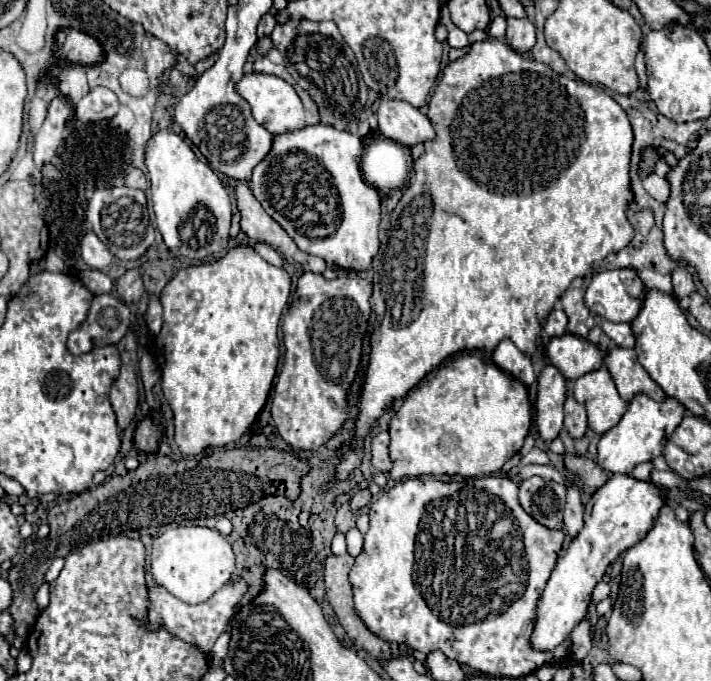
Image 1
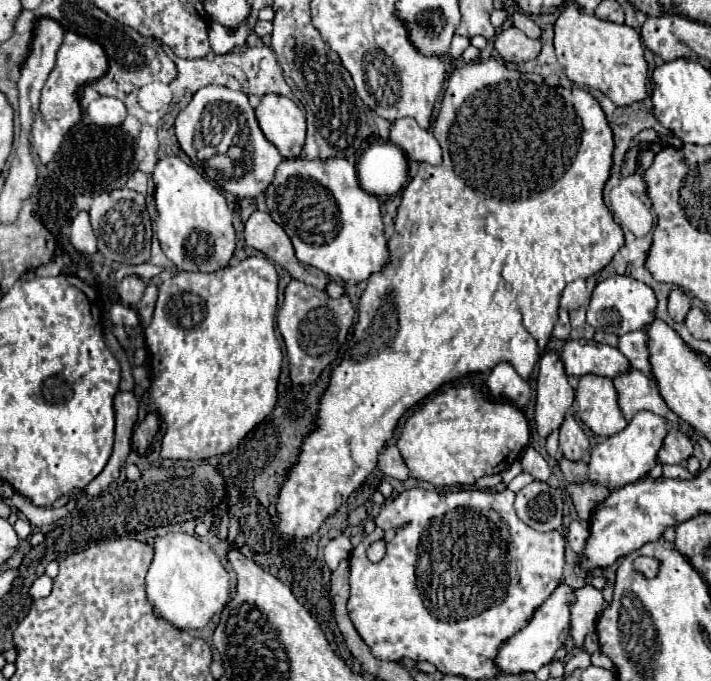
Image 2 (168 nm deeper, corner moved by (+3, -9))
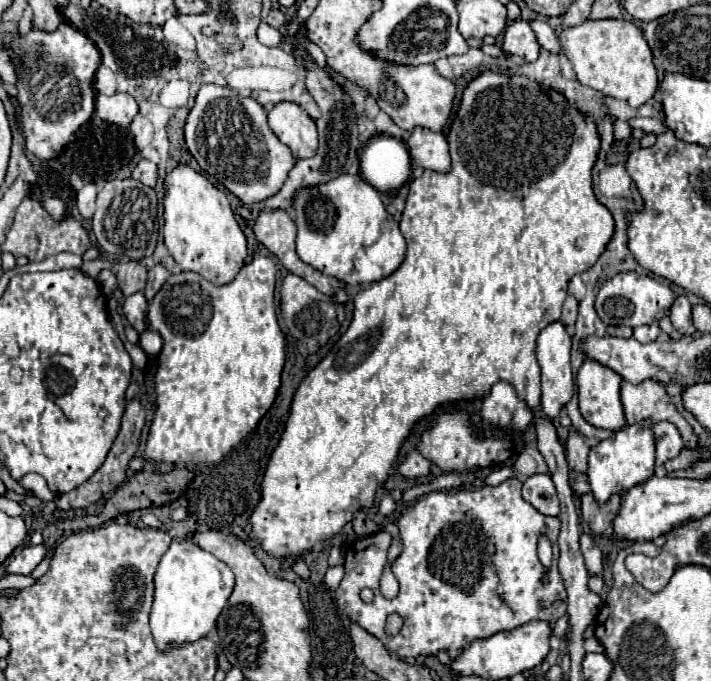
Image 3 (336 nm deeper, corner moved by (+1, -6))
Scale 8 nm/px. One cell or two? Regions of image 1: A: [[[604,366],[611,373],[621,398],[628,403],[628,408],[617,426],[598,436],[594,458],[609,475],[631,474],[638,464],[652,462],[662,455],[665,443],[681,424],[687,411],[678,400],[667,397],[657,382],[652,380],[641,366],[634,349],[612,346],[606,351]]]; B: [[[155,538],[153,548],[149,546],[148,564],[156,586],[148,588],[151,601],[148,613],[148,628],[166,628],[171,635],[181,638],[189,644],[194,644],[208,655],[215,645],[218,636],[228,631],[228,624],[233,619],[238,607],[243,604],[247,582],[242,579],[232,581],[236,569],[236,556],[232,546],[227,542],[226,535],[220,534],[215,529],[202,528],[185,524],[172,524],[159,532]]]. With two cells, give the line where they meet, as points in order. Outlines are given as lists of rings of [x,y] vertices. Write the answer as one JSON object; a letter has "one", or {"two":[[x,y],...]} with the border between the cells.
{"A":{"two":[[667,398],[657,401],[645,393],[638,393],[628,403]]},"B":{"two":[[230,580],[210,597],[196,604],[186,603],[160,585],[156,585]]}}

